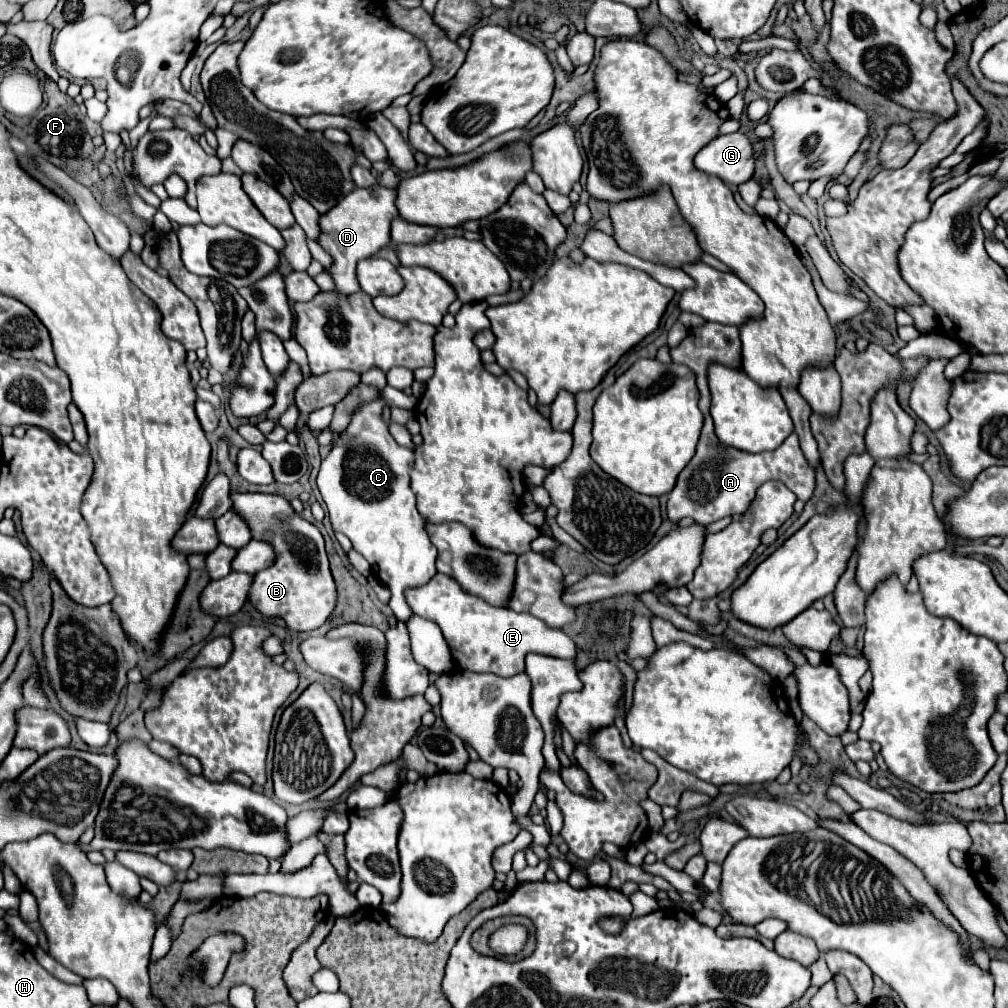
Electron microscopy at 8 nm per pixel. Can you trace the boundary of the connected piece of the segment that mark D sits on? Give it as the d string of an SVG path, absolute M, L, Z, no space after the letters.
M354 188L348 196L344 196L332 210L320 216L320 238L318 244L332 256L332 266L326 270L336 290L342 294L354 294L360 290L356 282L356 264L362 258L370 258L390 244L390 222L398 216L394 206L394 190L390 188Z

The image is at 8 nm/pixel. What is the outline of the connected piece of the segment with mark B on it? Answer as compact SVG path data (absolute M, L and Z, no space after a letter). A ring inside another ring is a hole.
M232 492L230 500L232 500L232 510L238 516L242 516L244 522L248 524L252 538L260 540L260 542L268 542L276 554L276 560L270 568L254 574L254 580L252 580L252 586L248 592L248 602L266 618L282 618L286 622L286 626L294 632L310 632L310 630L320 628L332 616L336 602L338 602L336 584L330 574L330 566L328 566L326 550L324 550L324 538L322 538L320 530L314 524L310 524L308 520L304 520L300 514L296 514L294 508L290 506L290 502L282 496Z

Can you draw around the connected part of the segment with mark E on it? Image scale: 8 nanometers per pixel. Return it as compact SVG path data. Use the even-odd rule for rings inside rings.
M436 574L420 590L410 590L410 608L416 616L432 620L440 626L454 662L462 670L478 674L496 674L500 678L510 678L524 672L524 658L530 652L544 656L574 660L578 656L578 646L558 628L548 628L542 620L526 614L518 614L510 608L494 608L482 598L462 592L454 578Z

